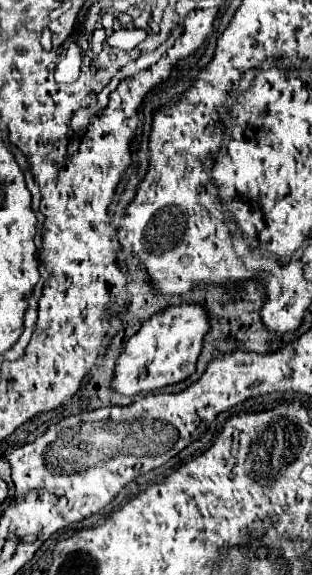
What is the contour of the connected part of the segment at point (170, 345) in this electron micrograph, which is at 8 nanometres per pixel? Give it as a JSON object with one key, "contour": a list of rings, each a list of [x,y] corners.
{"contour":[[[177,305],[151,317],[143,327],[125,343],[125,349],[117,357],[111,391],[121,395],[137,395],[143,391],[157,391],[167,385],[185,381],[195,373],[195,363],[201,353],[203,335],[207,333],[207,313],[199,305]]]}

